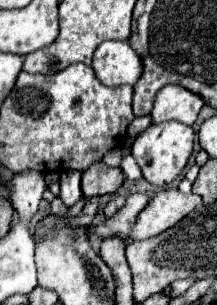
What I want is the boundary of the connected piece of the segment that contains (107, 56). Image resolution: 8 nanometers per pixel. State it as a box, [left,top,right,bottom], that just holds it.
[91,40,143,86]

